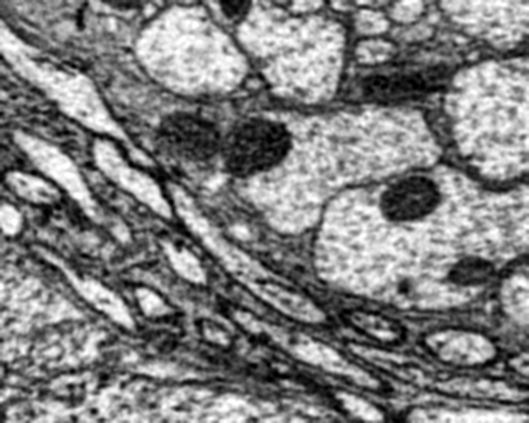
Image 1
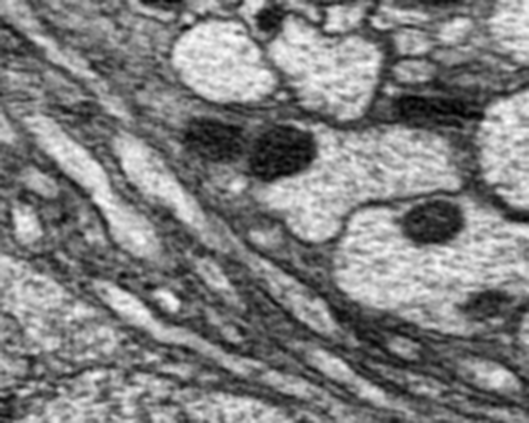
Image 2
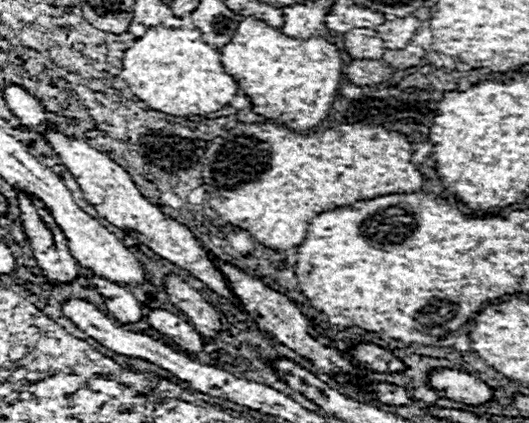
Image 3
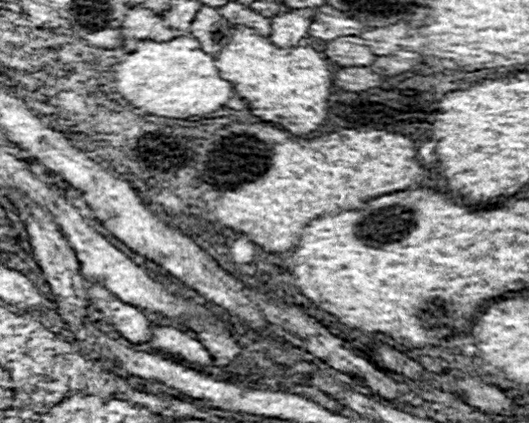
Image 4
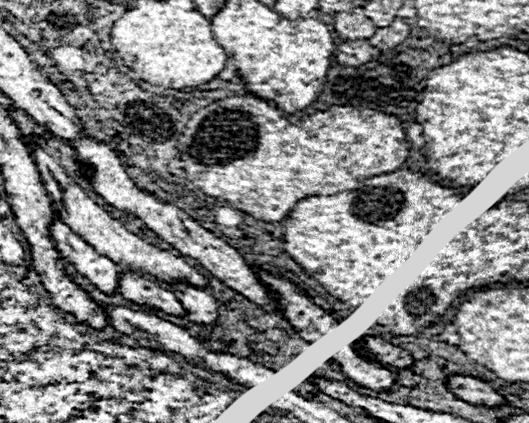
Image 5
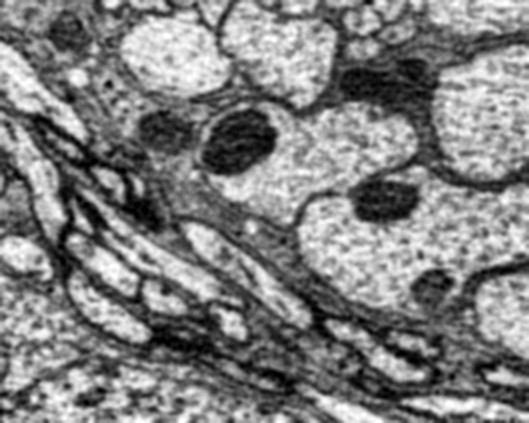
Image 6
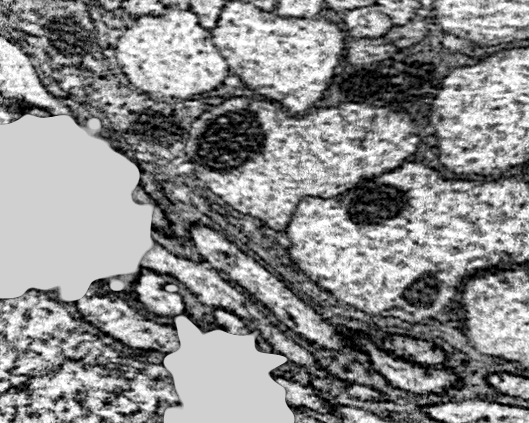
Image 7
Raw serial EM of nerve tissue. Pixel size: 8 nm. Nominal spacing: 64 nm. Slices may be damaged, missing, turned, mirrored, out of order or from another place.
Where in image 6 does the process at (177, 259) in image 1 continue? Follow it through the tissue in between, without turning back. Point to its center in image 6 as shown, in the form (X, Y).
(231, 324)

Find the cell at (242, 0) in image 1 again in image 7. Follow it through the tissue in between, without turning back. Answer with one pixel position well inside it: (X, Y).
(206, 3)

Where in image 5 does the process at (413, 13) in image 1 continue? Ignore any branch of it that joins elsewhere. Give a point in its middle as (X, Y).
(382, 11)

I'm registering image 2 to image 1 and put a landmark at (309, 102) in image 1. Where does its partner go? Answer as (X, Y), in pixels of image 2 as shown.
(340, 116)

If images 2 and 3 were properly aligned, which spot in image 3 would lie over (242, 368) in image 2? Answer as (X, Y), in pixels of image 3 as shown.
(204, 379)

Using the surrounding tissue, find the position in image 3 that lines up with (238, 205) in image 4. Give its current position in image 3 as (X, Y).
(237, 204)

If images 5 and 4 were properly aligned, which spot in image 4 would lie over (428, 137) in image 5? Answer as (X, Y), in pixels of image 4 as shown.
(439, 155)

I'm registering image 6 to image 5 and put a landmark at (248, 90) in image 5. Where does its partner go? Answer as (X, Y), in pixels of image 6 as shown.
(261, 93)

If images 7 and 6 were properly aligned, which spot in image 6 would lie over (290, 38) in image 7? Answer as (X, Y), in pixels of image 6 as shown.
(289, 37)

